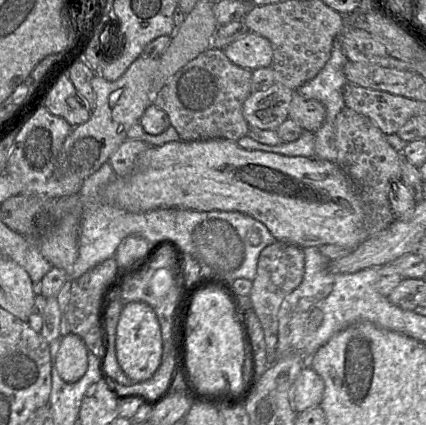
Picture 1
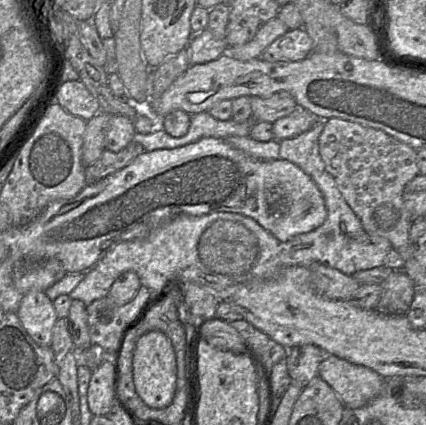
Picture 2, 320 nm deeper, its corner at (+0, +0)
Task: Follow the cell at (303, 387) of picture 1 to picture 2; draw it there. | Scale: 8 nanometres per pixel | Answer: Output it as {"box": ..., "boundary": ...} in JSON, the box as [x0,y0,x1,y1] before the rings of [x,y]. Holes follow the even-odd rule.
{"box":[287,344,325,387],"boundary":[[[313,344],[288,349],[287,369],[292,383],[306,387],[319,377],[319,367],[325,353]]]}

